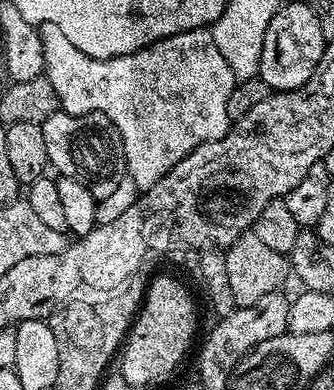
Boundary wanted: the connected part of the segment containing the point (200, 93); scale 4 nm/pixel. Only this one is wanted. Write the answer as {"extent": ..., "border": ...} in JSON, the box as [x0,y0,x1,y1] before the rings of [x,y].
{"extent":[38,24,237,191],"border":[[[44,24],[38,27],[38,32],[45,48],[45,76],[57,92],[59,109],[70,114],[103,114],[113,120],[117,132],[121,132],[126,177],[140,191],[157,184],[161,176],[168,174],[201,144],[221,140],[233,125],[229,116],[229,96],[237,79],[225,56],[221,56],[221,48],[217,48],[210,29],[174,34],[157,40],[152,46],[116,58],[85,56],[85,52],[69,44],[57,24]]]}

